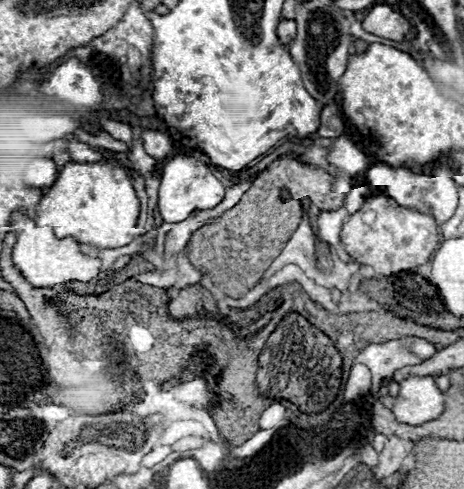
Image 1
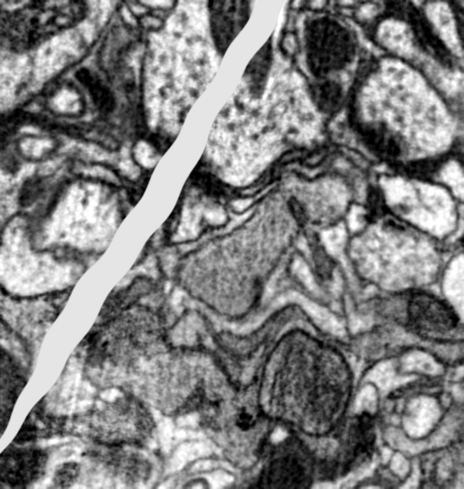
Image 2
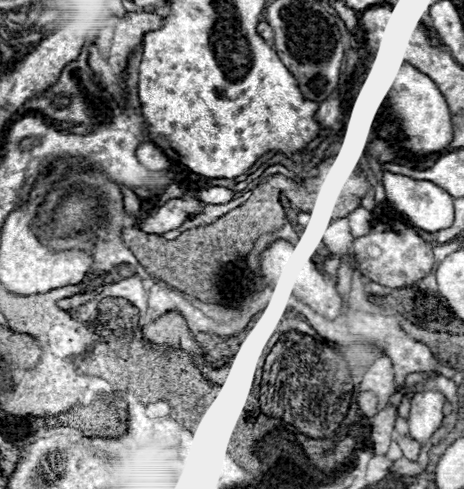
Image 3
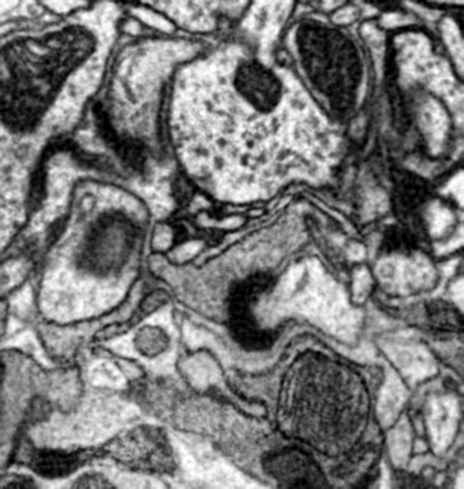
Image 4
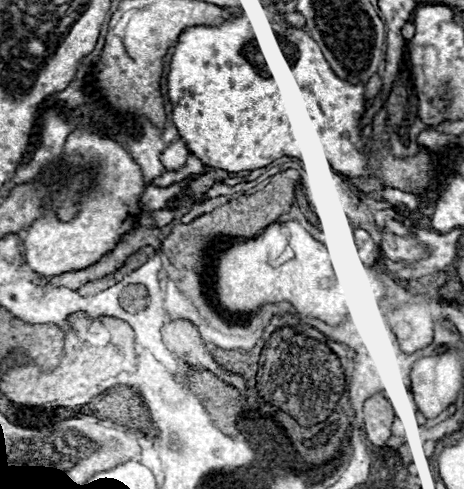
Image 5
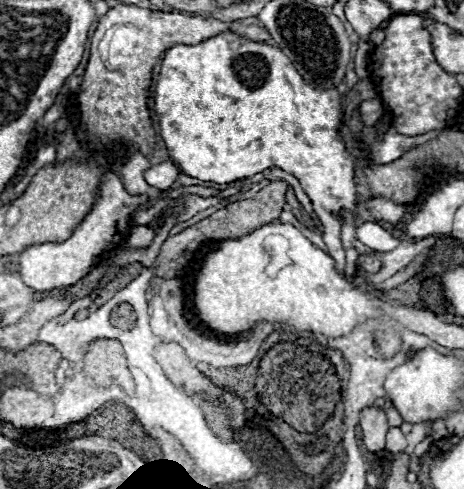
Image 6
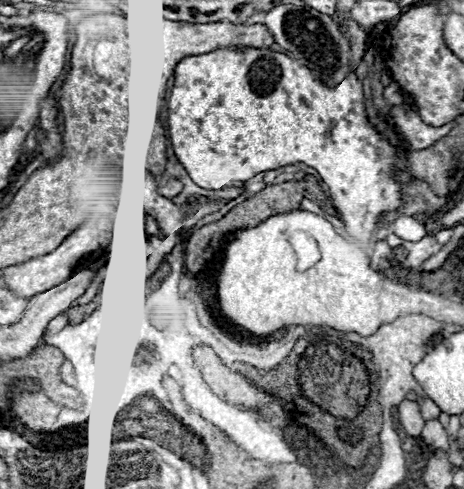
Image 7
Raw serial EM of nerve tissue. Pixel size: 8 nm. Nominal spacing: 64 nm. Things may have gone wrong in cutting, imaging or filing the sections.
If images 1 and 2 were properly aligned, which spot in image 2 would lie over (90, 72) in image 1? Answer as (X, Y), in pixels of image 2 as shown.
(82, 88)

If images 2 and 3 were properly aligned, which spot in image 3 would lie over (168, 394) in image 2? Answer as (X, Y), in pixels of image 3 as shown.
(145, 382)

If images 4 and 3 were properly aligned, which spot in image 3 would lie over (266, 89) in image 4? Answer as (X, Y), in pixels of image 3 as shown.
(240, 62)

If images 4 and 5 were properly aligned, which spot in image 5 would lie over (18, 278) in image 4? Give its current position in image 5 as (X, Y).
(5, 228)

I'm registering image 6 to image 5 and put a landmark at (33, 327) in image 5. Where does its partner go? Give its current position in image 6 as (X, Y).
(29, 346)

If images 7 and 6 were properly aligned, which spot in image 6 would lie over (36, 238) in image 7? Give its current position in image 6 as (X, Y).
(52, 226)

